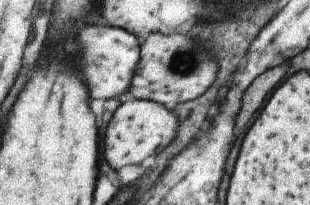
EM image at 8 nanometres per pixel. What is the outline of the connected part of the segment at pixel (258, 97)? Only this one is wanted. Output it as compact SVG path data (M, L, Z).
M287 62L274 67L274 69L264 71L241 93L239 108L233 123L234 136L237 135L240 129L248 127L248 121L252 119L254 111L260 109L260 105L264 103L264 97L278 85L278 81L286 70Z

